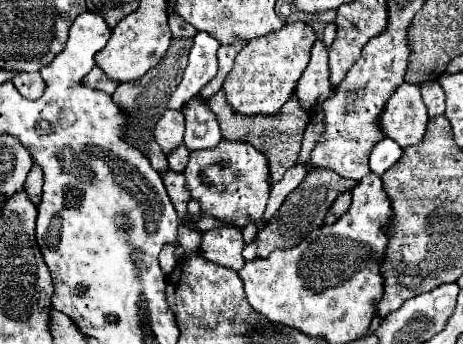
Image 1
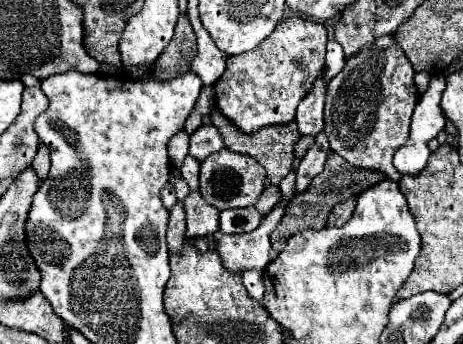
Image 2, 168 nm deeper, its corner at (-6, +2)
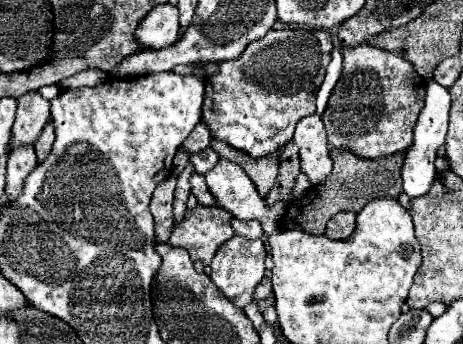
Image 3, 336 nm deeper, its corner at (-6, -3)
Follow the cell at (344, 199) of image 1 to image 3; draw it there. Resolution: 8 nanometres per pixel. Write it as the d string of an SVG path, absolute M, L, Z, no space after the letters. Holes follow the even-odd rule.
M338 212L336 216L332 216L332 220L328 220L326 236L332 240L348 238L354 232L354 222L356 222L354 212Z

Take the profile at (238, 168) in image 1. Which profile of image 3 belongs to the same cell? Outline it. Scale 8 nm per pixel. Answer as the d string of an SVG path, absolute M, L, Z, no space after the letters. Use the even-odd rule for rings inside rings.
M222 158L222 160L218 160L218 164L210 172L204 174L204 178L206 178L206 184L210 188L210 194L216 198L216 204L220 208L228 210L238 220L254 220L256 218L256 220L262 222L262 228L266 237L274 234L281 222L282 216L284 216L284 212L286 212L286 204L280 202L280 204L268 208L264 204L264 198L258 194L256 184L252 184L250 176L238 164Z

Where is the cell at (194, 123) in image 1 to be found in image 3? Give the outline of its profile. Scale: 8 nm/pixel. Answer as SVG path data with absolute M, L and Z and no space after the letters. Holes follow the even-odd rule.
M212 150L212 154L192 154L192 156L190 156L190 162L192 162L192 166L194 166L194 170L196 170L198 174L206 174L208 170L212 170L212 168L216 166L218 158L220 158L220 156Z

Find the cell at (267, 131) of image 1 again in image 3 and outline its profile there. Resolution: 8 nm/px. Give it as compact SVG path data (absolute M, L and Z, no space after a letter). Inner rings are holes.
M216 138L210 142L210 146L218 152L220 158L226 158L226 160L232 160L232 162L240 164L244 168L244 172L248 172L248 176L256 184L262 198L276 184L276 176L278 176L278 168L280 168L278 152L270 154L270 156L264 156L264 158L252 158L250 154L246 154L246 152L242 152L238 148L232 148L230 144L220 142Z

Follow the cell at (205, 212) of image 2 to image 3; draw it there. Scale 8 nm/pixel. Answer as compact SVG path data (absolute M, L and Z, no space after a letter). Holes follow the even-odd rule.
M198 204L192 210L186 210L184 222L174 226L170 244L186 248L192 262L202 260L210 264L218 246L234 236L230 226L230 212L224 212L220 206L202 206Z

